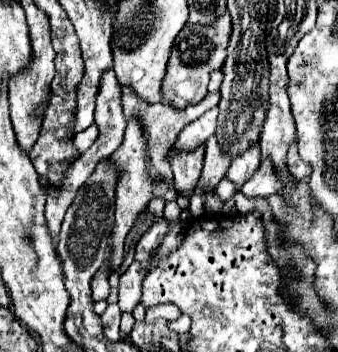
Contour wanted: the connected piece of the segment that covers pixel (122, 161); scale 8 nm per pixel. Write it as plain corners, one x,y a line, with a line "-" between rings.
128,121
126,127
126,135
124,135
124,143
118,147
118,151
112,155
112,159
116,161
116,165
122,169
122,177
118,179
118,195
116,195
116,225
114,225
114,233
112,233
112,241
108,243
110,249
110,271
114,271
116,267
120,267
122,257
124,257
124,239
132,227
132,223
136,221
138,213
146,209
148,201
152,195
160,195
168,201
176,199
178,193
174,189
170,189
166,183
154,183
148,173
146,173
146,136
142,133
140,123
136,121

